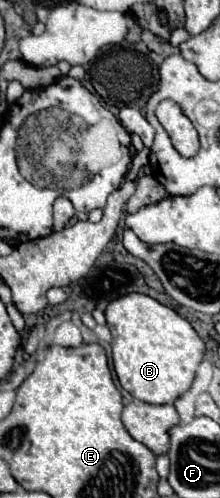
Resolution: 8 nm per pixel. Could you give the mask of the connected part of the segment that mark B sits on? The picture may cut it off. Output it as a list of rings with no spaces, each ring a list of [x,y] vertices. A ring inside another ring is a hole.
[[[128,293],[106,307],[106,323],[112,331],[112,361],[120,385],[136,399],[152,405],[174,403],[194,381],[204,357],[204,341],[192,325],[174,309],[142,293]]]

